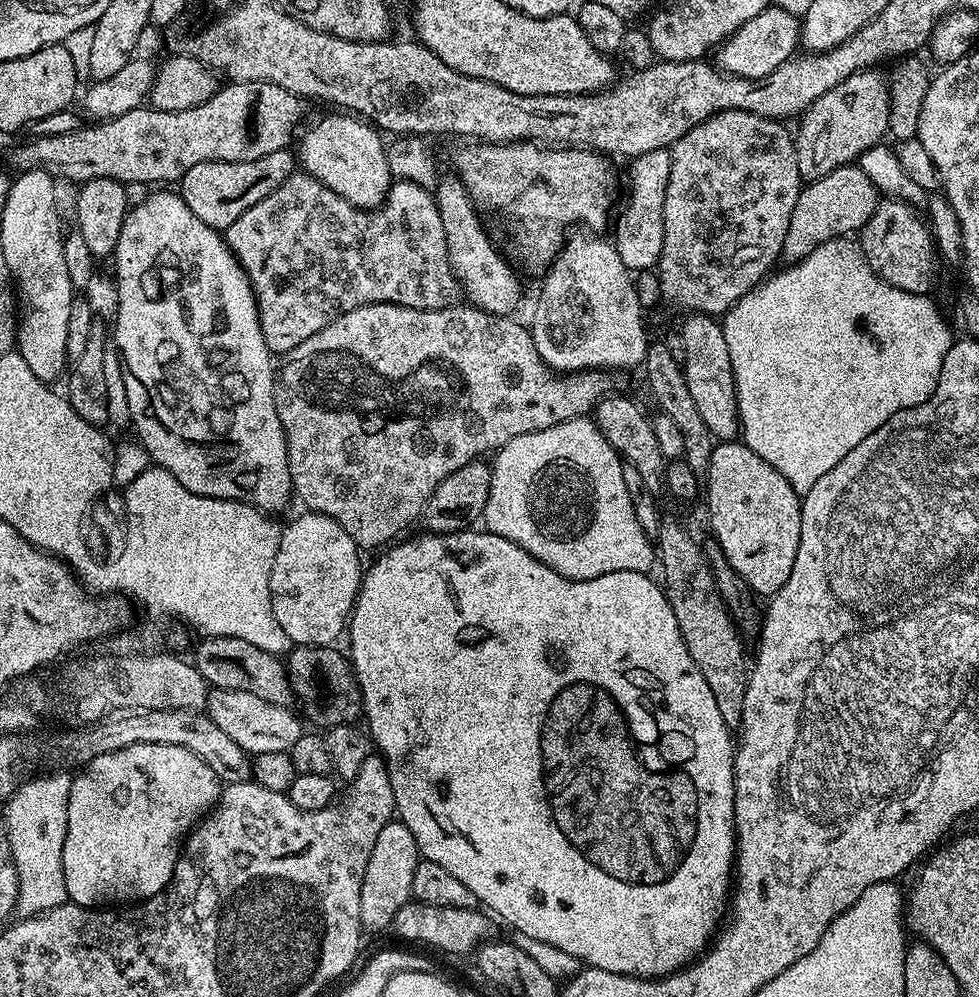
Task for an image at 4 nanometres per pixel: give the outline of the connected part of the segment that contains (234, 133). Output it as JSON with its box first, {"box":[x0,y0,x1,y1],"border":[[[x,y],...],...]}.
{"box":[12,80,304,186],"border":[[[247,80],[241,84],[228,82],[217,87],[216,93],[206,102],[198,106],[190,106],[190,110],[177,112],[159,112],[151,106],[141,106],[122,114],[113,120],[101,120],[82,126],[70,134],[57,136],[37,136],[29,139],[12,160],[17,169],[42,168],[49,175],[61,180],[83,182],[94,178],[110,178],[126,185],[142,182],[149,186],[164,186],[167,180],[178,182],[190,170],[190,166],[198,166],[198,162],[207,160],[225,160],[226,162],[250,162],[254,158],[262,158],[262,154],[274,154],[274,150],[282,150],[291,145],[297,135],[296,127],[304,116],[301,97],[277,84],[261,80]]]}

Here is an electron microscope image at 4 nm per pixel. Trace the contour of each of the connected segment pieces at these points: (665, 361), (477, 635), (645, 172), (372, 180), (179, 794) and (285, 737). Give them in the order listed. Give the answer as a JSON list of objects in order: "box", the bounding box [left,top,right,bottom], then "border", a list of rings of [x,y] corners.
[{"box":[642,342,714,474],"border":[[[656,342],[649,347],[647,354],[644,355],[642,371],[644,371],[645,378],[648,379],[648,388],[652,391],[653,398],[660,403],[658,405],[659,411],[674,418],[678,430],[682,430],[684,435],[683,460],[697,474],[707,473],[710,454],[714,447],[714,437],[709,432],[706,422],[702,422],[702,414],[698,414],[698,406],[694,406],[694,397],[690,394],[690,386],[686,386],[682,364],[674,360],[673,355],[666,350],[664,344]]]},{"box":[346,530,736,978],"border":[[[465,530],[448,535],[423,534],[424,536],[416,536],[413,540],[401,539],[393,543],[387,551],[380,554],[385,556],[378,557],[369,568],[367,565],[360,582],[360,593],[356,595],[356,602],[352,605],[352,615],[346,621],[347,651],[350,653],[352,670],[356,674],[356,681],[360,684],[360,693],[364,699],[362,716],[365,721],[368,719],[366,731],[371,743],[375,747],[377,744],[380,747],[377,748],[379,755],[387,759],[390,784],[394,786],[396,816],[404,823],[406,830],[414,834],[414,842],[421,857],[430,862],[438,862],[438,866],[443,866],[449,874],[454,874],[454,878],[460,879],[481,905],[485,904],[483,907],[493,917],[501,916],[509,924],[509,929],[527,934],[529,938],[538,938],[538,942],[550,942],[550,946],[566,950],[566,954],[590,968],[645,978],[659,978],[678,972],[709,947],[725,919],[726,905],[730,900],[730,877],[733,875],[736,859],[733,733],[718,711],[718,702],[714,702],[714,694],[710,686],[706,686],[706,678],[702,678],[698,666],[694,666],[694,658],[690,658],[686,642],[678,630],[678,618],[674,618],[674,610],[670,610],[670,602],[664,596],[663,587],[657,581],[655,584],[651,575],[622,570],[589,580],[571,580],[550,570],[550,566],[538,562],[529,552],[522,550],[522,546],[510,542],[510,538],[502,538],[487,530],[474,531]]]},{"box":[614,148,671,274],"border":[[[659,148],[644,152],[641,156],[633,156],[629,163],[632,165],[628,168],[628,201],[625,202],[620,217],[619,212],[615,217],[614,243],[618,258],[622,258],[624,265],[633,274],[655,269],[660,263],[664,233],[662,206],[666,206],[666,182],[670,182],[671,157],[669,149]]]},{"box":[298,114,394,208],"border":[[[352,114],[324,116],[304,137],[301,135],[298,160],[303,171],[321,180],[356,208],[379,208],[394,183],[387,168],[385,141],[371,123]]]},{"box":[62,744,222,909],"border":[[[138,744],[126,746],[122,750],[114,750],[114,754],[102,754],[91,760],[89,764],[83,765],[77,772],[80,773],[75,773],[70,786],[66,842],[62,846],[62,870],[66,878],[68,900],[83,908],[99,909],[101,906],[128,906],[133,902],[148,900],[151,896],[157,896],[168,885],[174,874],[176,860],[182,851],[181,841],[215,808],[216,800],[222,791],[220,777],[217,776],[213,768],[206,766],[206,762],[202,762],[202,758],[198,758],[198,754],[190,754],[190,750],[186,750],[182,746],[162,746],[161,744]]]},{"box":[208,687,302,756],"border":[[[213,687],[208,694],[208,717],[218,722],[218,727],[230,734],[238,746],[242,746],[244,752],[257,756],[258,754],[278,754],[287,752],[294,742],[302,735],[302,720],[291,707],[274,702],[266,702],[254,694],[235,692],[229,688]]]}]

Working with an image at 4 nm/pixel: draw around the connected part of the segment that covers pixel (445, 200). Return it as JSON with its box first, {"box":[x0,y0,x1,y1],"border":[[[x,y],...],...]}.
{"box":[434,174,520,317],"border":[[[455,174],[441,175],[434,188],[436,208],[442,218],[442,230],[446,234],[448,264],[452,274],[460,282],[467,303],[481,308],[495,316],[511,317],[520,304],[520,284],[514,273],[508,269],[499,252],[492,246],[492,240],[484,229],[481,213],[468,196],[466,186]]]}

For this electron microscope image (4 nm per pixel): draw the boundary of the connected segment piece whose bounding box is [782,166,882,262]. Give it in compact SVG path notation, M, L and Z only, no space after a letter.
M858 166L836 168L830 174L805 183L798 194L798 202L794 202L794 214L790 214L790 230L786 230L783 259L788 262L801 260L826 242L859 233L866 222L870 222L881 199L870 178Z

